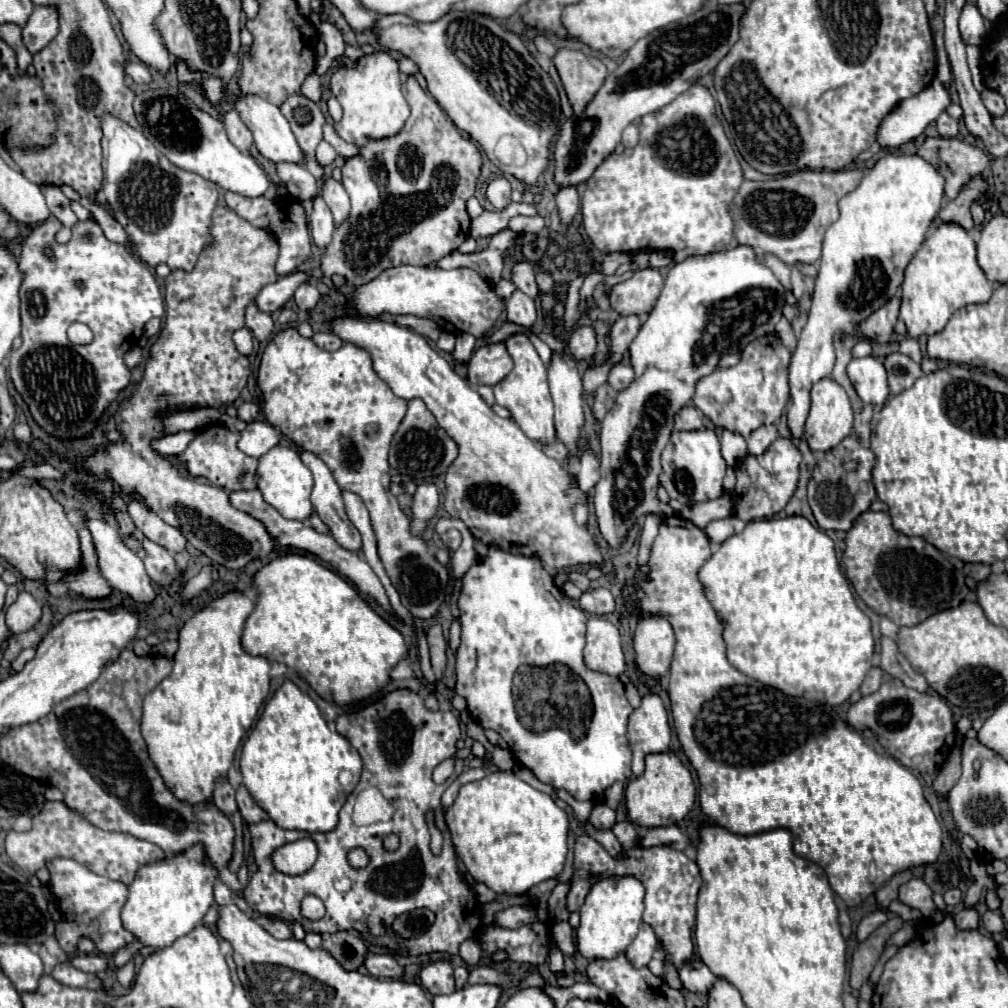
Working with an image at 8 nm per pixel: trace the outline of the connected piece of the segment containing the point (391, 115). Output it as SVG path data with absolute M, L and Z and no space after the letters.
M376 52L372 56L360 58L358 68L354 70L350 68L336 70L330 88L344 108L342 120L334 124L336 134L342 140L358 146L368 144L368 140L382 140L388 136L396 136L396 132L404 128L410 116L410 106L404 100L400 86L402 84L400 84L398 62L386 52Z

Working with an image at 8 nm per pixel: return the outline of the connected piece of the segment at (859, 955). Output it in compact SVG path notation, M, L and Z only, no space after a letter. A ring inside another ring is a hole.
M894 916L886 924L882 924L878 930L874 930L870 934L870 938L858 946L858 950L852 956L852 970L850 970L852 988L860 988L864 982L868 982L870 972L872 972L874 964L878 962L878 958L882 956L888 938L894 932L898 932L900 928L902 928L902 918Z

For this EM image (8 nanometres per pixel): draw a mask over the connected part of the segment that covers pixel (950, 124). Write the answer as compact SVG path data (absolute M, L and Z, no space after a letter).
M942 112L938 116L938 120L936 120L936 128L938 128L938 132L940 132L942 138L954 138L954 136L958 136L960 124L958 124L958 120L954 120L946 112Z

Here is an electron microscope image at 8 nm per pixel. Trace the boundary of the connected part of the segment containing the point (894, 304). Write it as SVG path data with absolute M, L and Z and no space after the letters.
M890 298L880 310L872 312L868 320L860 324L860 332L876 342L888 342L894 334L894 324L898 318L898 308L900 308L900 298Z

